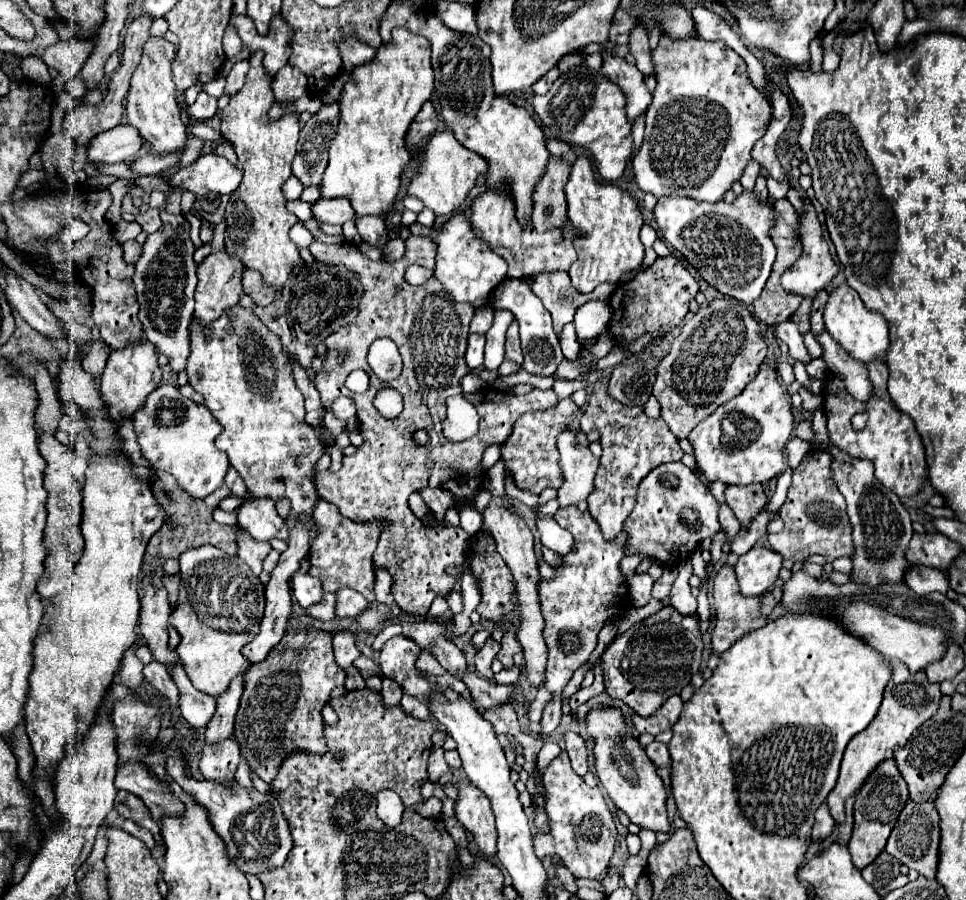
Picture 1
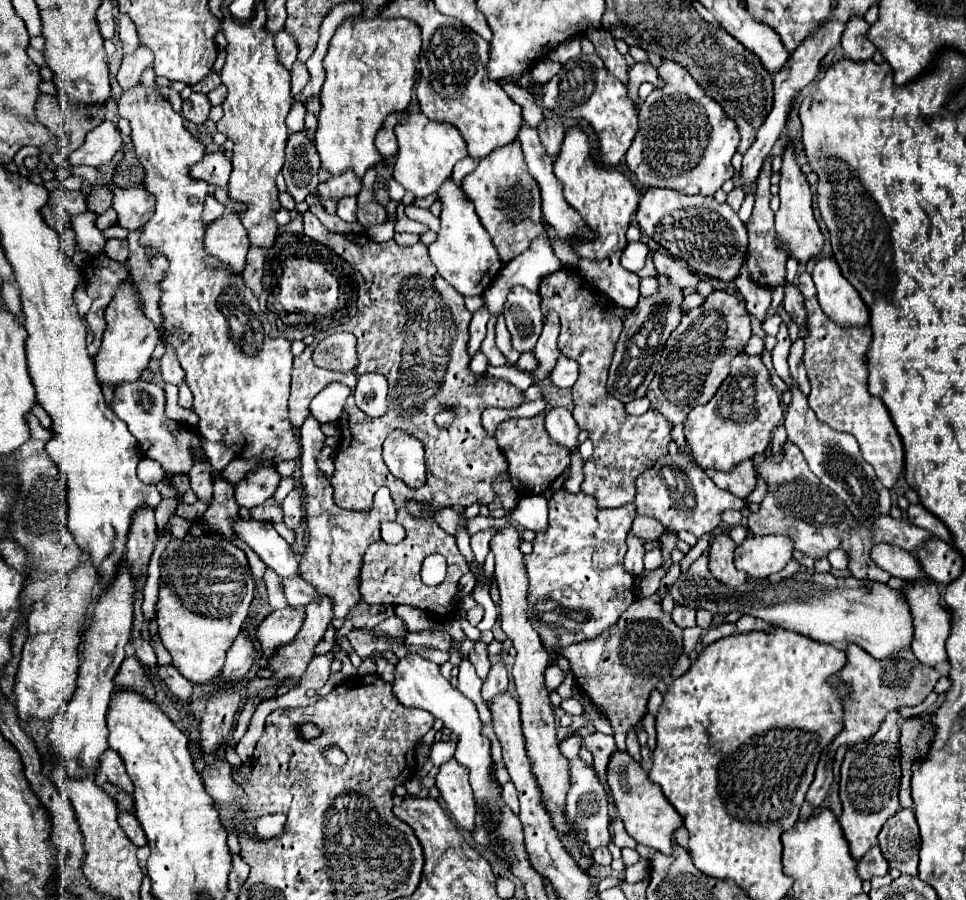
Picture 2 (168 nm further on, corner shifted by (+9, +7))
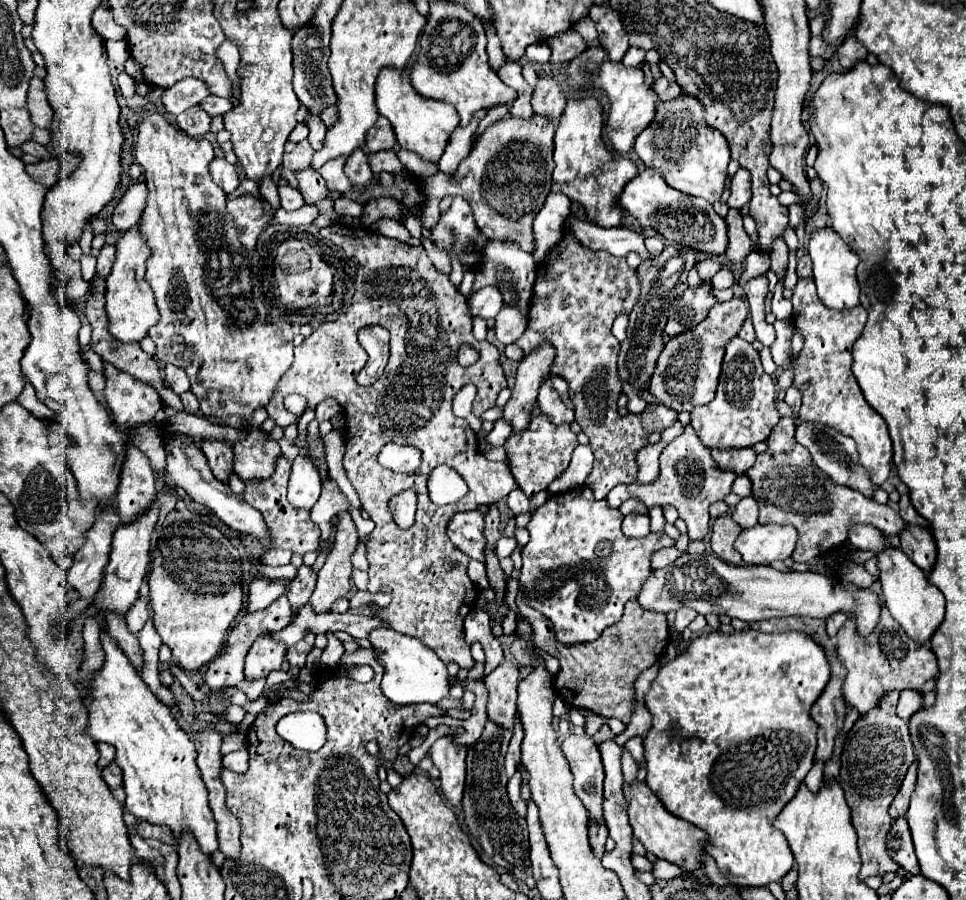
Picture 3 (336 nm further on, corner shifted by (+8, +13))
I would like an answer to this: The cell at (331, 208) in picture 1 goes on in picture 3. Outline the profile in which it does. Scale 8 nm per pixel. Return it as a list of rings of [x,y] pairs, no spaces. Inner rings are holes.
[[[364,149],[352,151],[352,155],[346,161],[346,175],[354,185],[366,185],[372,177],[372,169],[368,171],[368,155]]]

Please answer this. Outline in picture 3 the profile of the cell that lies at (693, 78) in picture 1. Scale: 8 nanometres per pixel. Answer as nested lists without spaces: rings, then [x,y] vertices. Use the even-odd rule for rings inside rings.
[[[682,93],[678,99],[672,99],[666,103],[658,101],[656,103],[656,119],[648,125],[648,129],[644,129],[636,137],[634,151],[644,161],[646,167],[658,169],[670,187],[674,187],[686,195],[692,195],[692,197],[702,197],[708,203],[714,203],[720,199],[724,185],[726,185],[726,177],[728,177],[726,167],[730,163],[730,147],[728,147],[728,141],[724,139],[724,135],[720,131],[704,125],[704,109],[696,97]]]

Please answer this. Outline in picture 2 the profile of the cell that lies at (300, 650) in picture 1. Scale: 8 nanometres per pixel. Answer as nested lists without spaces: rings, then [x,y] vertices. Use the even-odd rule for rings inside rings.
[[[323,597],[321,601],[317,603],[309,603],[307,605],[307,615],[305,615],[305,623],[301,627],[301,631],[297,633],[297,637],[287,643],[287,645],[281,645],[271,657],[269,657],[269,665],[267,669],[273,673],[271,677],[253,677],[247,681],[247,697],[253,697],[257,695],[259,691],[263,691],[265,687],[281,687],[281,685],[289,685],[289,687],[295,687],[301,683],[301,677],[309,665],[309,661],[315,657],[315,647],[317,643],[323,639],[323,633],[327,629],[327,625],[331,623],[331,617],[333,617],[333,611],[331,611],[331,599],[329,597]]]

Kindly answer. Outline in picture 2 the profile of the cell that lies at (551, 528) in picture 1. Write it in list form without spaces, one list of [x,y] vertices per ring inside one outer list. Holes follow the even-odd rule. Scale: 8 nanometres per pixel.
[[[521,497],[517,509],[511,513],[511,519],[529,531],[541,533],[541,529],[547,529],[549,525],[545,497]]]

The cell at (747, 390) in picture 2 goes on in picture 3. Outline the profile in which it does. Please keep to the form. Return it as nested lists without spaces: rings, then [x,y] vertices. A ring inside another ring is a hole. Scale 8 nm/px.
[[[734,337],[726,345],[720,385],[714,401],[704,407],[696,407],[692,413],[692,427],[706,447],[750,447],[758,441],[766,441],[780,415],[776,411],[776,385],[770,375],[764,373],[758,351],[744,339]]]

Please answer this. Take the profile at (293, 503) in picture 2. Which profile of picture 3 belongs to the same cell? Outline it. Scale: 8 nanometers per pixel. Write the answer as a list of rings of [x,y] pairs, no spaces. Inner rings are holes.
[[[298,455],[292,461],[292,475],[288,485],[288,501],[294,507],[312,509],[320,497],[320,473],[308,455]]]

